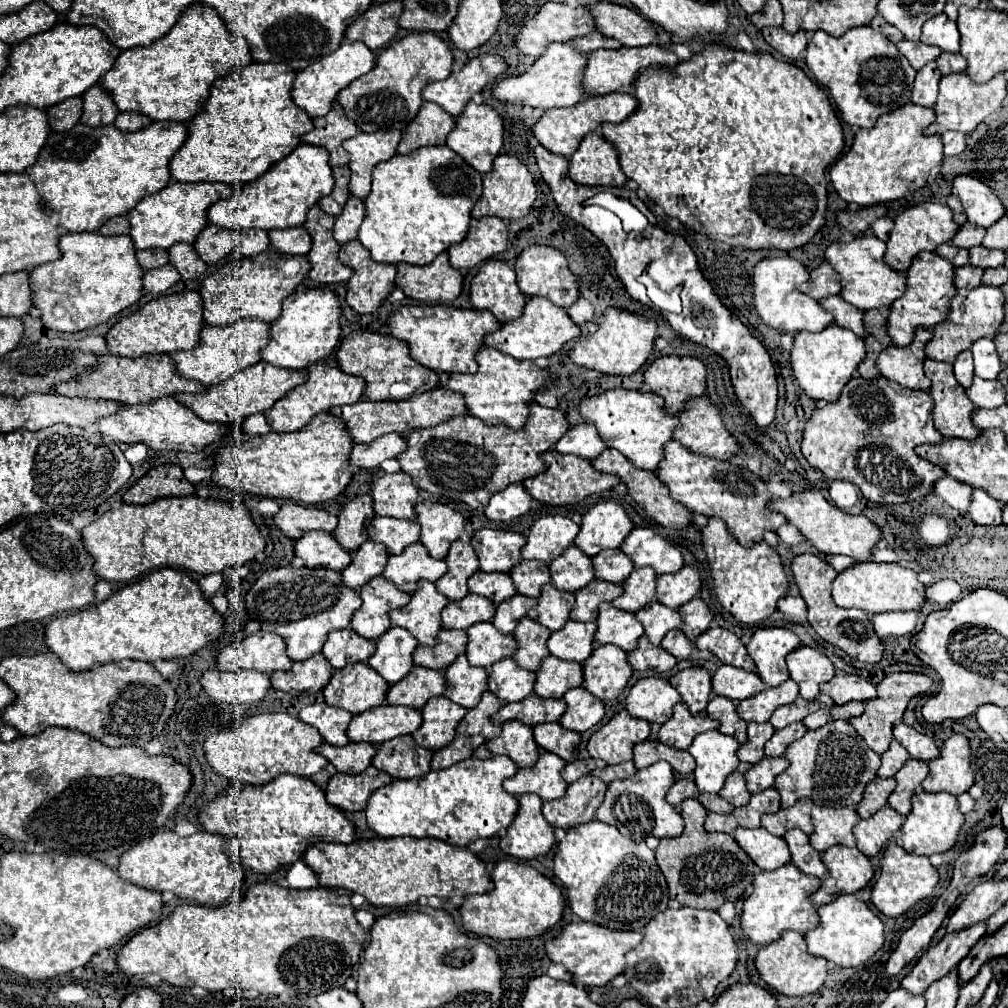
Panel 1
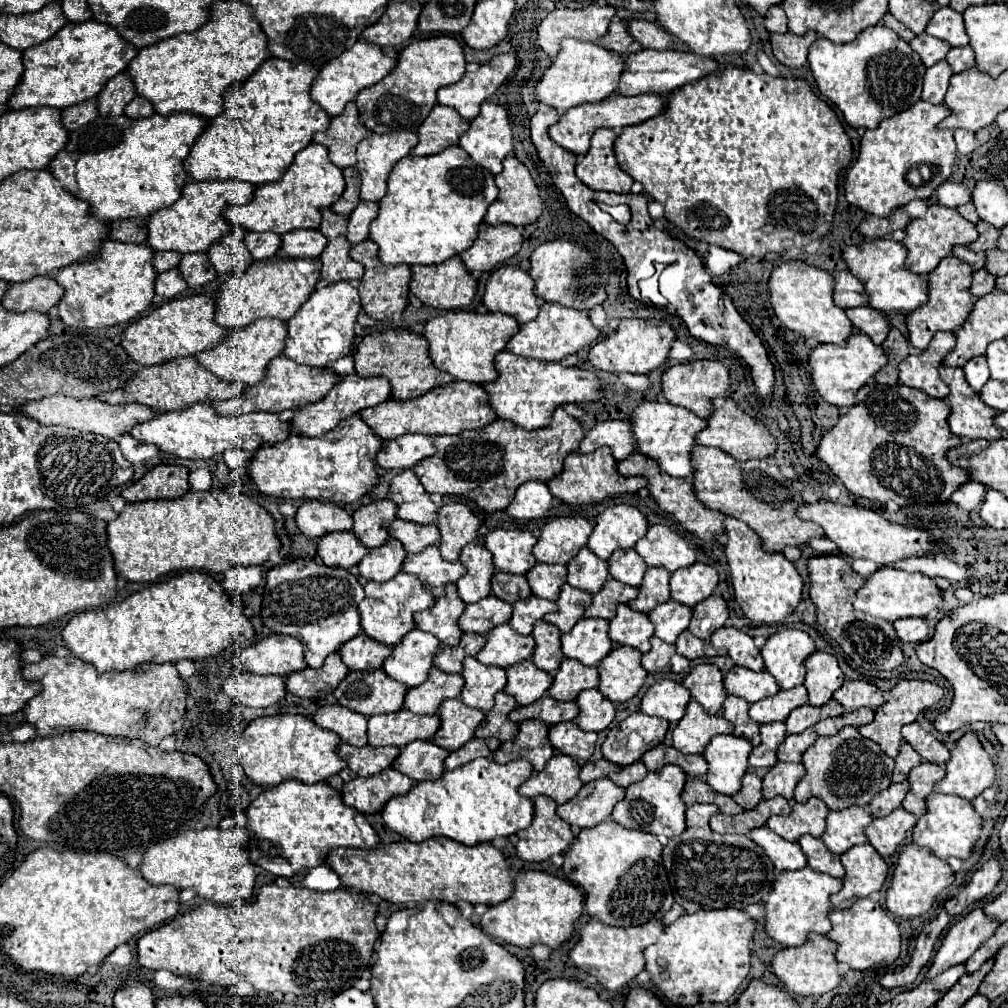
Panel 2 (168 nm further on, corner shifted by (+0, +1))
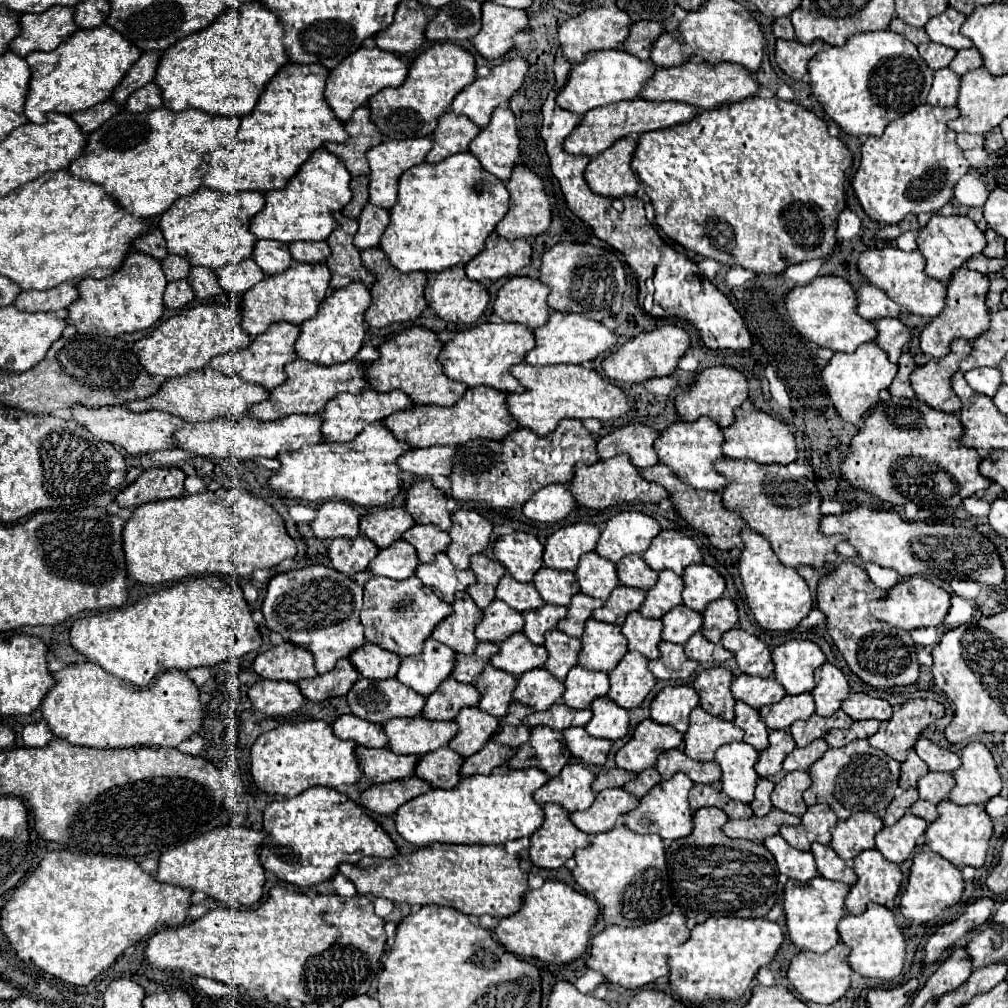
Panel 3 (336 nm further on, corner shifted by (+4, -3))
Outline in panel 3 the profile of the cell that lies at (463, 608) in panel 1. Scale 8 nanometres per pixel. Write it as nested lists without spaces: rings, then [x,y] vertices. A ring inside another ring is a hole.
[[[492,600],[492,604],[484,610],[482,620],[478,622],[478,628],[474,630],[478,640],[488,642],[502,642],[510,634],[520,632],[524,624],[524,618],[514,608],[508,608],[502,600]]]

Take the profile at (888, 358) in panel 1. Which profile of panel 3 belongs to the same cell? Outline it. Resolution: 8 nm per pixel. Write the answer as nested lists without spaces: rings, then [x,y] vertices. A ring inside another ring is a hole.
[[[954,340],[954,344],[950,344],[950,354],[946,354],[942,360],[930,358],[924,366],[914,368],[914,372],[910,374],[910,382],[918,400],[926,402],[934,410],[942,410],[948,414],[958,412],[960,400],[950,388],[950,378],[958,370],[958,362],[964,360],[970,350],[970,342]]]

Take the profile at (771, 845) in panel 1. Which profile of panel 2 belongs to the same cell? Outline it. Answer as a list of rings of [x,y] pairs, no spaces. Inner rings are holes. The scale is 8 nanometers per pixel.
[[[768,826],[756,828],[754,832],[750,832],[750,838],[764,848],[764,852],[770,856],[770,860],[778,870],[800,870],[806,866],[806,856],[800,844],[784,840]]]

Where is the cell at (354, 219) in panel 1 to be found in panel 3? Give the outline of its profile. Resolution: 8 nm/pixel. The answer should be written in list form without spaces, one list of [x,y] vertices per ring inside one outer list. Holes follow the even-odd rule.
[[[366,204],[366,208],[362,210],[362,214],[358,216],[358,232],[354,236],[354,246],[358,250],[366,250],[366,248],[374,248],[380,242],[380,236],[384,232],[384,228],[390,222],[390,216],[386,218],[384,208]]]

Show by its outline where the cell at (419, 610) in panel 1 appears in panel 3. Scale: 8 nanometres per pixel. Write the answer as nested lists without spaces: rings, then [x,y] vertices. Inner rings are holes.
[[[456,592],[454,612],[434,628],[432,638],[450,646],[454,652],[472,654],[476,648],[476,636],[474,626],[482,618],[482,610],[474,604],[474,600],[466,592]]]

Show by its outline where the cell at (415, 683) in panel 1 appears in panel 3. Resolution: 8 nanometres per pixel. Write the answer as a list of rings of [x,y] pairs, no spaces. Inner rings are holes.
[[[448,678],[440,688],[426,696],[426,708],[422,708],[422,718],[428,720],[454,720],[458,710],[464,706],[476,706],[480,700],[478,690],[472,684],[456,682]]]

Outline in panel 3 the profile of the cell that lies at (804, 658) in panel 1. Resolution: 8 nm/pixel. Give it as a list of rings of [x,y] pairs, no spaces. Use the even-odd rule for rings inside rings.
[[[830,662],[822,664],[822,668],[818,668],[818,672],[814,672],[814,680],[816,680],[816,686],[810,694],[816,704],[816,714],[818,716],[832,716],[840,708],[840,702],[850,692],[848,680]]]

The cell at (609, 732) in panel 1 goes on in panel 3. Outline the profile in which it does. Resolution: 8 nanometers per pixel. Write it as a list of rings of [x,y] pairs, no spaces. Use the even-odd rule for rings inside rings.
[[[644,720],[634,728],[634,736],[616,752],[616,766],[628,772],[642,772],[656,764],[656,756],[682,744],[682,732],[672,726]]]

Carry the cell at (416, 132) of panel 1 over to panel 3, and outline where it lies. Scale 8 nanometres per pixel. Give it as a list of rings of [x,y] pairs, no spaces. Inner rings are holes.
[[[444,112],[438,118],[436,130],[432,132],[434,146],[428,152],[426,162],[436,164],[452,154],[466,152],[470,140],[474,140],[478,132],[480,132],[480,128],[474,126],[466,116],[458,116],[454,112]]]

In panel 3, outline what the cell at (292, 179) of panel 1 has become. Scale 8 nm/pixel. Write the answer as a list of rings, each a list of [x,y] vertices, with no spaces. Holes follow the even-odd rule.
[[[318,148],[300,166],[300,172],[288,180],[286,188],[266,192],[266,204],[262,212],[252,218],[250,230],[256,238],[280,240],[284,244],[296,240],[326,240],[334,230],[336,222],[332,218],[334,210],[342,210],[350,198],[350,174],[346,172],[342,160],[324,148]]]

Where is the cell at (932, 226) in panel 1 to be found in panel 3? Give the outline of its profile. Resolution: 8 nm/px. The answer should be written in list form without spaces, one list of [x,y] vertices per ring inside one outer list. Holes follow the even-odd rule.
[[[932,214],[928,224],[924,228],[920,228],[916,244],[918,244],[920,254],[926,258],[926,268],[924,268],[926,276],[946,282],[954,268],[960,268],[968,258],[982,254],[982,250],[986,246],[986,238],[984,238],[984,232],[980,232],[968,216]]]

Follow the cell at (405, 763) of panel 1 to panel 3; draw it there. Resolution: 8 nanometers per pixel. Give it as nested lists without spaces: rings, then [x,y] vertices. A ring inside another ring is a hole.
[[[442,746],[434,752],[428,752],[426,756],[420,756],[416,776],[426,780],[432,788],[452,788],[458,784],[460,774],[458,768],[462,764],[462,756],[452,752],[450,748]]]

